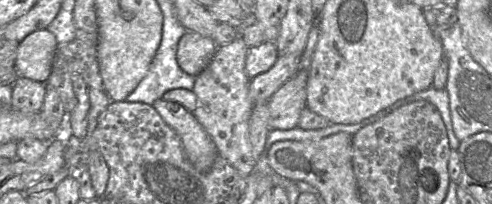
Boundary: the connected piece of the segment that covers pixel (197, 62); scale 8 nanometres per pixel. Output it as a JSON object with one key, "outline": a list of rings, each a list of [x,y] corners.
{"outline":[[[186,31],[178,43],[178,65],[187,74],[197,77],[208,66],[217,48],[211,38]]]}

